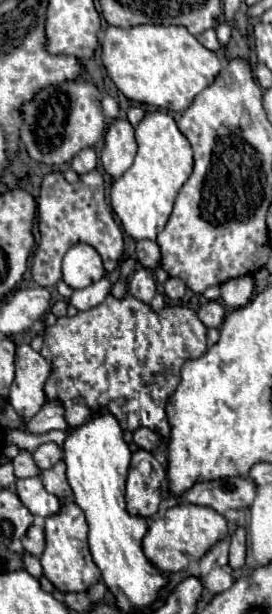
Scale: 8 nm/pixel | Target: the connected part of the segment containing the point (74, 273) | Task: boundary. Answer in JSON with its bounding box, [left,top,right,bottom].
[62,243,106,289]

